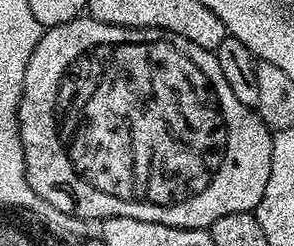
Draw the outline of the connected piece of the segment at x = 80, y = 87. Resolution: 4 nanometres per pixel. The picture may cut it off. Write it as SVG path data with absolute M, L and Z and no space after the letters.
M79 16L59 26L43 29L42 39L36 44L36 48L28 60L28 68L24 72L24 88L22 89L20 104L18 105L18 131L20 132L20 140L24 148L24 164L26 165L28 184L36 192L36 196L40 196L48 204L55 206L59 215L66 216L66 214L71 214L74 218L101 220L104 218L115 218L116 216L132 216L132 220L144 220L152 224L174 226L178 230L204 230L212 224L216 224L216 220L220 220L220 216L228 216L232 212L244 212L245 210L257 211L260 200L264 196L264 188L268 188L268 176L272 168L274 134L263 124L262 117L259 116L257 109L240 104L240 100L236 100L232 88L228 88L228 80L224 80L224 72L220 72L218 55L215 51L200 48L196 44L192 44L192 40L184 40L184 36L176 36L167 30L140 28L139 26L117 26L116 24L101 22L89 16Z

